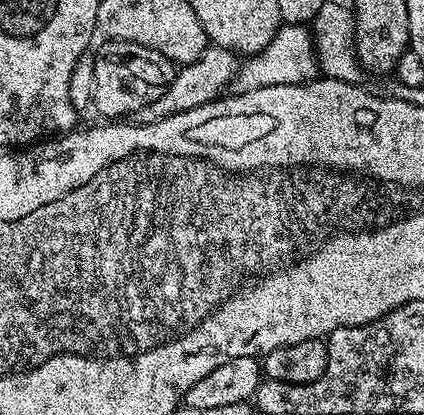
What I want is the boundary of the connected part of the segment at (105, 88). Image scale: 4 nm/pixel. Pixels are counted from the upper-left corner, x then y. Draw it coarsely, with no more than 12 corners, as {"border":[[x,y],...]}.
{"border":[[109,40],[95,56],[92,107],[129,118],[167,90],[175,65]]}

